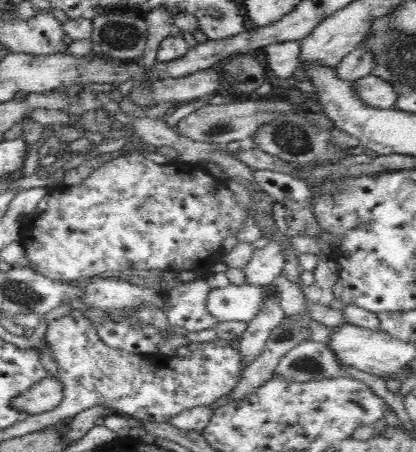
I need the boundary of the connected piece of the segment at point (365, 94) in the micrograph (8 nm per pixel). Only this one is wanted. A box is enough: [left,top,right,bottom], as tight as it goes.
[354,74,397,109]

